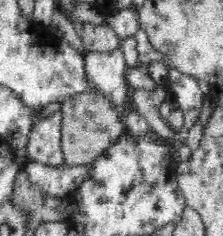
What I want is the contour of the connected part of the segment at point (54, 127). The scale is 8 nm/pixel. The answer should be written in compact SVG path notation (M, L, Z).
M62 109L32 123L25 146L27 159L52 167L66 165L62 149Z

